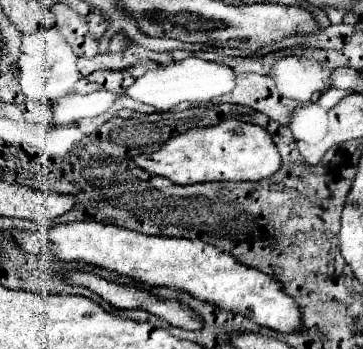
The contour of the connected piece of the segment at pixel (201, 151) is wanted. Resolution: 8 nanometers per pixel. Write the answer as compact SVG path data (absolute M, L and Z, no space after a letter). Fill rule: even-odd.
M223 120L217 126L207 128L191 128L183 134L171 136L157 152L139 154L131 158L141 170L149 170L151 174L163 176L173 184L189 186L203 182L257 182L271 174L275 174L281 166L281 158L271 134L249 122L241 120Z

